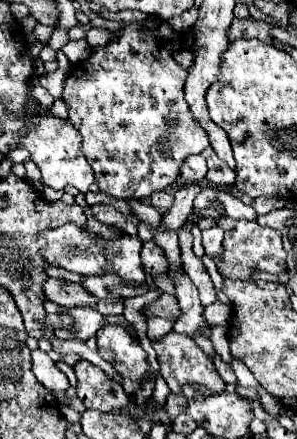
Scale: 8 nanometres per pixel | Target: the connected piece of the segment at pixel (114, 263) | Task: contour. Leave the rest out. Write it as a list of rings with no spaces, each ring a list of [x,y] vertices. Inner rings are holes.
[[[66,223],[58,229],[50,229],[46,233],[40,233],[46,239],[46,247],[40,249],[40,257],[44,257],[50,265],[56,267],[64,267],[68,271],[76,271],[80,275],[98,275],[98,273],[118,273],[126,285],[142,285],[142,281],[146,281],[144,269],[142,269],[142,261],[140,261],[140,249],[142,249],[142,241],[138,235],[130,237],[130,235],[122,235],[114,241],[102,239],[102,237],[94,237],[90,235],[86,229],[74,225],[74,223]]]

